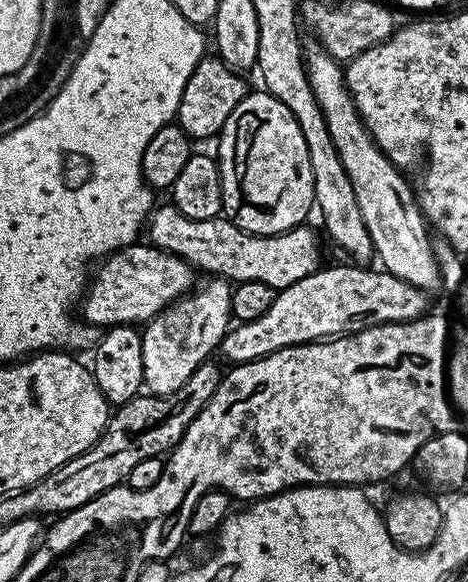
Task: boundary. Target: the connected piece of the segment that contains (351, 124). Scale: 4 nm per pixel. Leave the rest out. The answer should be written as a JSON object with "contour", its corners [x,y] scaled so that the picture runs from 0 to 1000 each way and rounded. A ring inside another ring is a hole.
{"contour":[[[673,84],[667,95],[662,89],[652,107],[660,146],[669,149],[677,180],[686,180],[686,194],[694,194],[703,235],[712,235],[712,249],[724,258],[729,284],[737,284],[737,297],[746,297],[746,311],[754,311],[754,332],[763,332],[763,352],[771,352],[771,373],[780,373],[780,393],[788,393],[808,450],[818,450],[812,452],[816,464],[857,476],[857,483],[874,483],[874,490],[902,500],[936,502],[942,488],[938,457],[921,426],[925,404],[895,357],[889,330],[882,321],[878,328],[861,302],[868,299],[827,271],[776,213],[741,151],[729,108],[688,84]]]}

